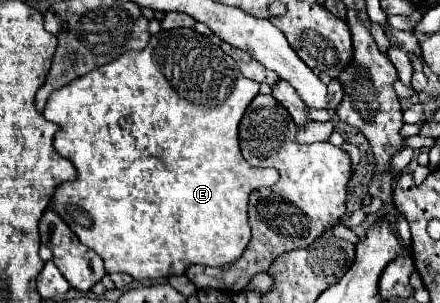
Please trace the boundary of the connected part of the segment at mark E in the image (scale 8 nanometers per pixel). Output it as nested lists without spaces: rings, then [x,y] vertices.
[[[175,28],[175,30],[161,30],[159,34],[151,36],[151,42],[145,50],[127,52],[125,56],[73,80],[71,84],[59,88],[57,92],[49,96],[43,116],[49,122],[55,122],[59,126],[53,146],[63,158],[71,160],[73,166],[77,168],[77,180],[61,184],[55,190],[51,206],[69,224],[69,228],[77,234],[77,238],[103,258],[107,274],[125,272],[133,276],[135,280],[147,280],[147,278],[157,280],[157,278],[173,276],[173,274],[181,276],[185,274],[185,268],[191,264],[223,266],[237,260],[243,254],[245,246],[251,240],[251,226],[247,218],[249,194],[261,186],[273,186],[279,180],[279,172],[275,168],[253,168],[241,156],[237,128],[239,128],[239,120],[243,118],[245,108],[259,94],[259,84],[245,78],[239,70],[237,70],[237,82],[235,82],[235,70],[237,70],[237,64],[233,62],[233,58],[221,52],[219,46],[211,42],[207,36],[197,34],[193,28]]]

